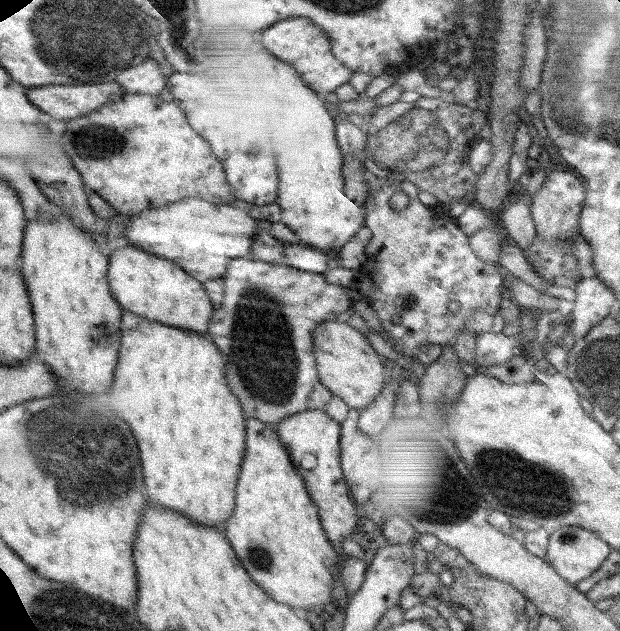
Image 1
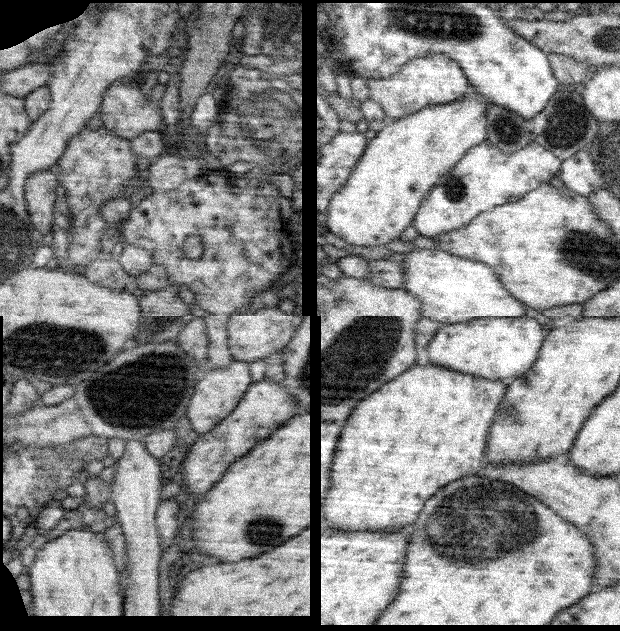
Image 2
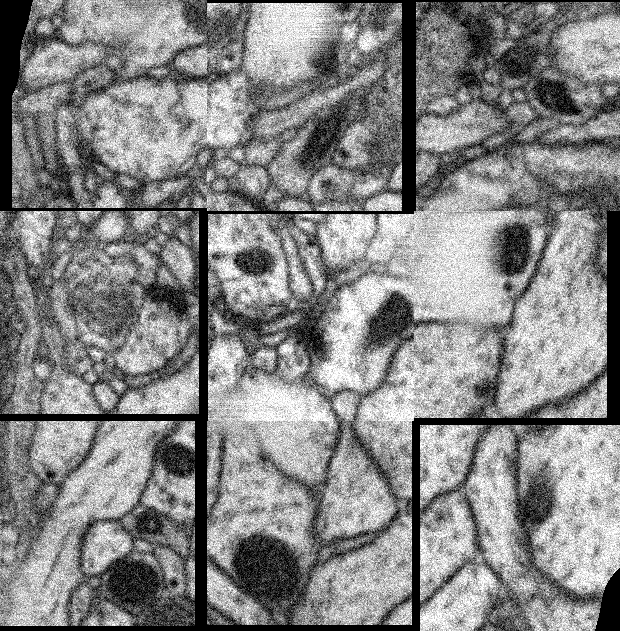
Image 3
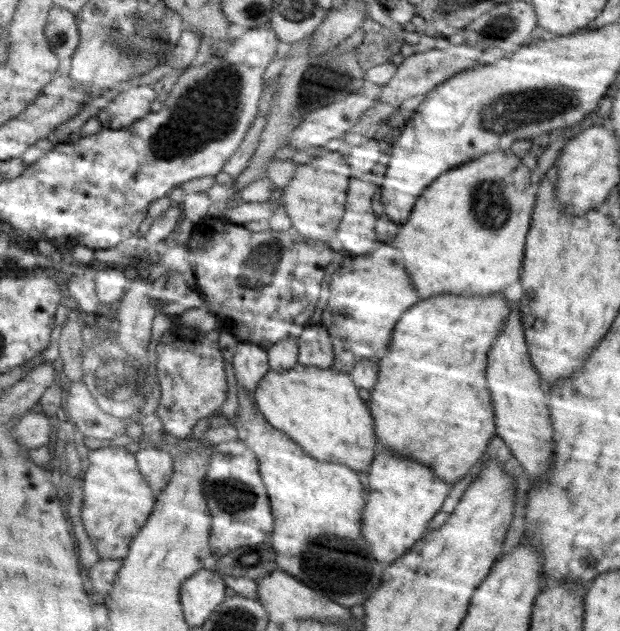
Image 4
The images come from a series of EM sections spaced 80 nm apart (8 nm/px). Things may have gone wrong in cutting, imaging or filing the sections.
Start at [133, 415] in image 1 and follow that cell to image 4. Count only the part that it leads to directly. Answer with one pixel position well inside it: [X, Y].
[431, 402]

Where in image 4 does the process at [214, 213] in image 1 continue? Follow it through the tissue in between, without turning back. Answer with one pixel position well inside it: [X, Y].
[322, 411]

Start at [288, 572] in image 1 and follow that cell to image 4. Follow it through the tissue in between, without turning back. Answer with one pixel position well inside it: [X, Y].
[466, 235]

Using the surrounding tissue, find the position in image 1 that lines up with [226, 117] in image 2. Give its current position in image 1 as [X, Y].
[457, 159]

